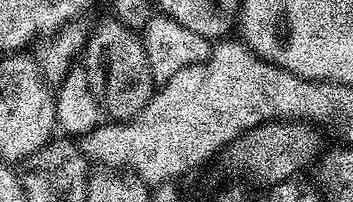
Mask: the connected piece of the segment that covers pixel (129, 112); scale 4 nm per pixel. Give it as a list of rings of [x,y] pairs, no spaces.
[[[107,16],[87,35],[82,51],[82,65],[90,76],[90,88],[100,102],[100,109],[109,119],[131,122],[150,104],[158,83],[151,75],[150,61],[141,35],[122,24],[115,16]]]

